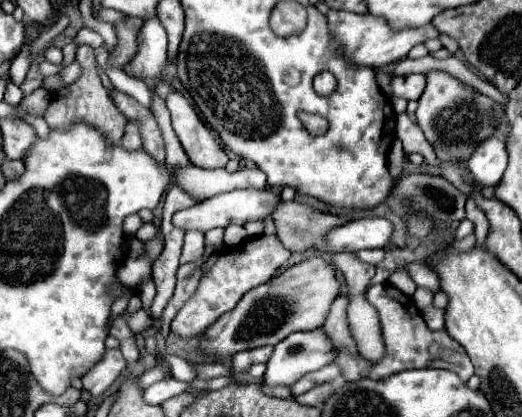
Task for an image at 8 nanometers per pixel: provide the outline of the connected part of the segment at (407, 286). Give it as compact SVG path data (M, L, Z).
M397 267L397 269L391 273L389 283L395 285L399 291L403 291L403 293L409 295L409 297L411 297L411 295L415 293L415 289L417 289L417 285L413 283L413 279L411 279L411 275L407 273L405 267Z

